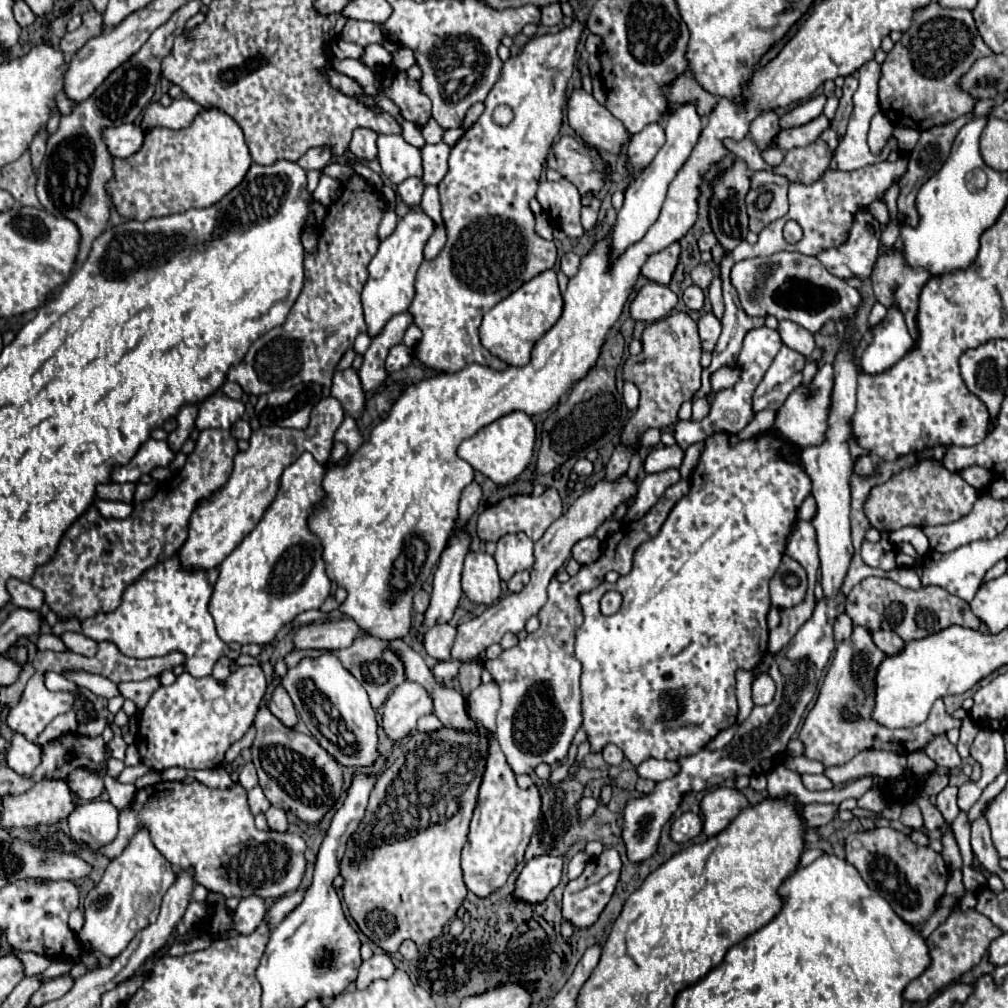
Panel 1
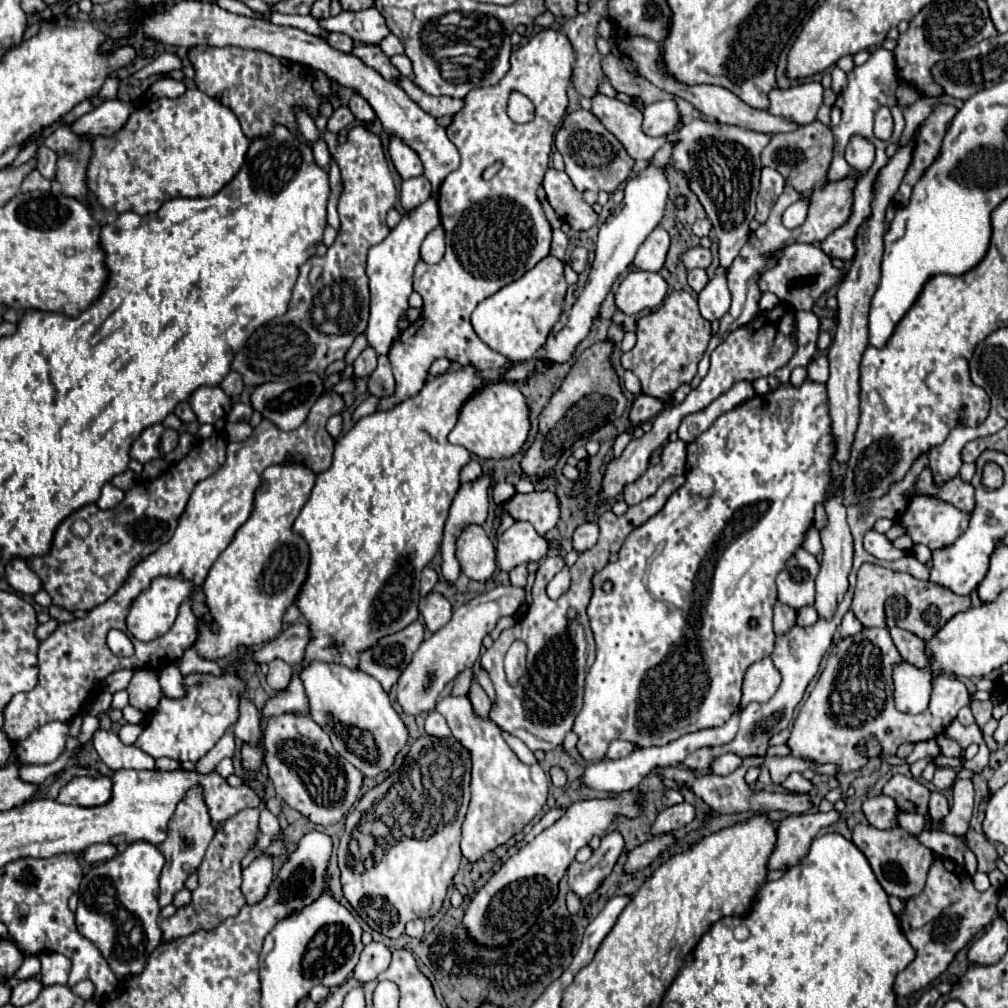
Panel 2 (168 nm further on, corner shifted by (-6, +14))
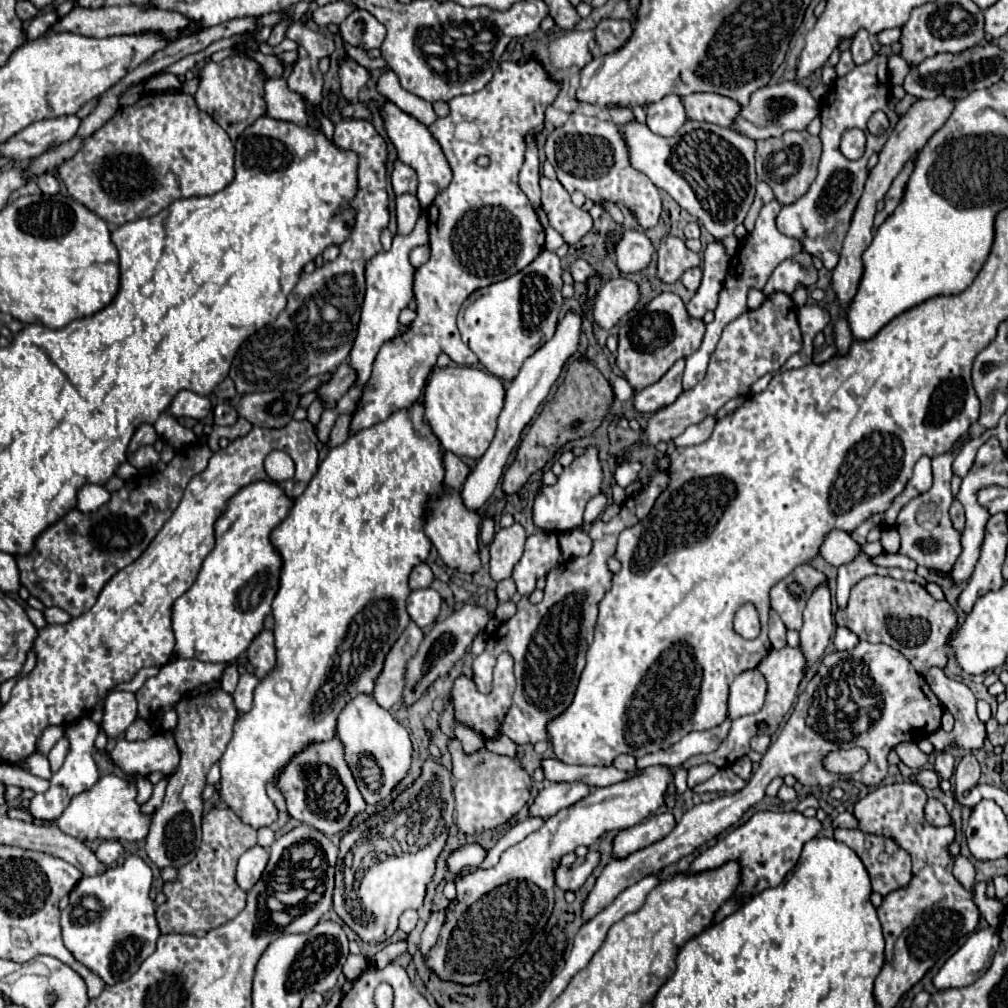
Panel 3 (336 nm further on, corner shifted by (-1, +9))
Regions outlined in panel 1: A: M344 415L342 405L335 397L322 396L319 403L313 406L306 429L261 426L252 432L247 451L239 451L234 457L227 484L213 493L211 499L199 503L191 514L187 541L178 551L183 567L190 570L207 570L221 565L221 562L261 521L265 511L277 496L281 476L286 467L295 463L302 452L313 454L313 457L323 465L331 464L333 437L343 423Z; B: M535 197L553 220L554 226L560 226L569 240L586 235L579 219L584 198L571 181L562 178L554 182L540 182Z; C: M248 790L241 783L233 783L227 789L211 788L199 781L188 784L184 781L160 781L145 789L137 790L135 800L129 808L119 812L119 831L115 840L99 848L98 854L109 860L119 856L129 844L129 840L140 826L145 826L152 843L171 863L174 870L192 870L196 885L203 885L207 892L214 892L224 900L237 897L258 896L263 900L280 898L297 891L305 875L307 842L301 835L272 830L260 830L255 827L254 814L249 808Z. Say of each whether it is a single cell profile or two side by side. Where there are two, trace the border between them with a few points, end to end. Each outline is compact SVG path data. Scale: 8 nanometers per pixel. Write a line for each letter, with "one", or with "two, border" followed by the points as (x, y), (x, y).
A: one
B: one
C: one

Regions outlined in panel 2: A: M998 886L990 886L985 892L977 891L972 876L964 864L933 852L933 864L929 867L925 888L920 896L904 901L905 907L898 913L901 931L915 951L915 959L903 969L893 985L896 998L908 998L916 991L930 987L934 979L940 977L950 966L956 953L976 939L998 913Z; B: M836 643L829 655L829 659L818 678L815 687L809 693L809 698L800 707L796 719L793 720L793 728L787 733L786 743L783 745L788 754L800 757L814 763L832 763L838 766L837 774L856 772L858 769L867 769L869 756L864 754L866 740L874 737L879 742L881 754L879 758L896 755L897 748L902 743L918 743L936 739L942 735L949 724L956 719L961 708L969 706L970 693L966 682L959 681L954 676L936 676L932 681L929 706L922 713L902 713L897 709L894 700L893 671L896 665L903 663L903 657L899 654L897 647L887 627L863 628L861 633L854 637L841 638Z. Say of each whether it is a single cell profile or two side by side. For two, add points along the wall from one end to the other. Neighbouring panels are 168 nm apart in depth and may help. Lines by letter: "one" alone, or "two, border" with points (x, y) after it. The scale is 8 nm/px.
A: one
B: one

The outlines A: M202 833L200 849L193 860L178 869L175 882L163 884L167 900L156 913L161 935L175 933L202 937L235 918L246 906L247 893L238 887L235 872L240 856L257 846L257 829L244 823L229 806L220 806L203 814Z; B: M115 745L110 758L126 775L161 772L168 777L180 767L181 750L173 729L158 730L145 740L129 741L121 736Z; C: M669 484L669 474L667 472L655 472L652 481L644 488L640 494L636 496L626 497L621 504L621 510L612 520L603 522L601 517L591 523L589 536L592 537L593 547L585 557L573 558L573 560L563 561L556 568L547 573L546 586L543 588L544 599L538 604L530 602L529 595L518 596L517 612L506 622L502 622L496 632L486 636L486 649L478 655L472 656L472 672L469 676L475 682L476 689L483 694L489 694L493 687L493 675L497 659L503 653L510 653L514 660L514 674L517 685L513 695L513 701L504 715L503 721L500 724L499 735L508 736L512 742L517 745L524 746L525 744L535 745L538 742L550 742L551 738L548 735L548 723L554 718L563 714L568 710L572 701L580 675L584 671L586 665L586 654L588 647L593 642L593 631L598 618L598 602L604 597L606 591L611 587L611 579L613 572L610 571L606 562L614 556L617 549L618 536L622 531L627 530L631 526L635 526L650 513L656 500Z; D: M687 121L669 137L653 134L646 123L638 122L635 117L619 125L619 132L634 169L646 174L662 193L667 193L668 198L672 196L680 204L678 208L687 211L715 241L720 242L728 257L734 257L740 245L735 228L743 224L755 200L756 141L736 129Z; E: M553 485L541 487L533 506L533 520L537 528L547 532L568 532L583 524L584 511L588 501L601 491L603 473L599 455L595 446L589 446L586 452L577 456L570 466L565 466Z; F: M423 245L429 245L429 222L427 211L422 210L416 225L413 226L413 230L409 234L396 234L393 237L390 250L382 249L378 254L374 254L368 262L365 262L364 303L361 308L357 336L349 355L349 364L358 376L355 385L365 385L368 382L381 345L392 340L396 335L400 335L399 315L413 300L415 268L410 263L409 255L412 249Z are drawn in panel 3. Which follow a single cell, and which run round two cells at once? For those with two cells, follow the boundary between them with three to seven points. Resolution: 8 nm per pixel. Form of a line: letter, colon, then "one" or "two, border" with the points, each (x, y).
A: one
B: one
C: one
D: one
E: one
F: one

